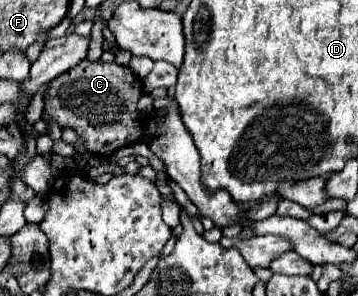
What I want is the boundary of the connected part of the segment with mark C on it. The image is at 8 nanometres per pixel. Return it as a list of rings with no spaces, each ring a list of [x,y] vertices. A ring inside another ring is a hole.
[[[83,59],[79,65],[51,81],[45,93],[43,119],[55,119],[61,127],[75,129],[91,153],[109,157],[115,149],[143,139],[145,127],[137,115],[141,93],[143,83],[129,67],[103,61],[89,63]]]

